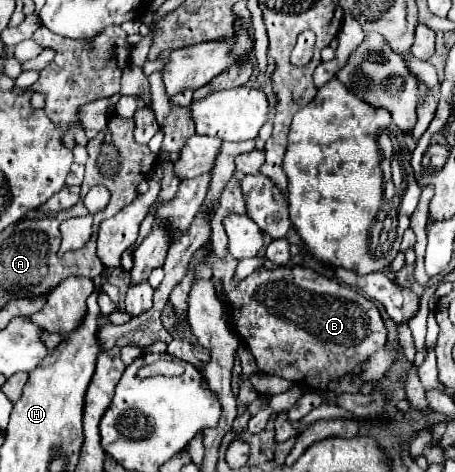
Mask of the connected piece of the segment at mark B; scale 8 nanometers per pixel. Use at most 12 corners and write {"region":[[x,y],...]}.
{"region":[[194,253],[260,369],[326,389],[388,341],[378,307],[310,267]]}

